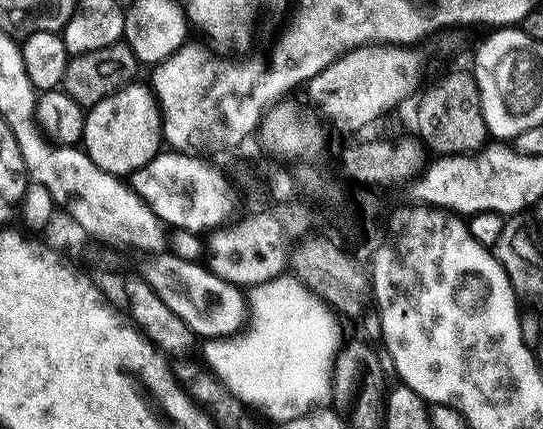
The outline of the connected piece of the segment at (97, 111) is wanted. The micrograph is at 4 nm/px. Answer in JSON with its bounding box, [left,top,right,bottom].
[85,84,163,176]

